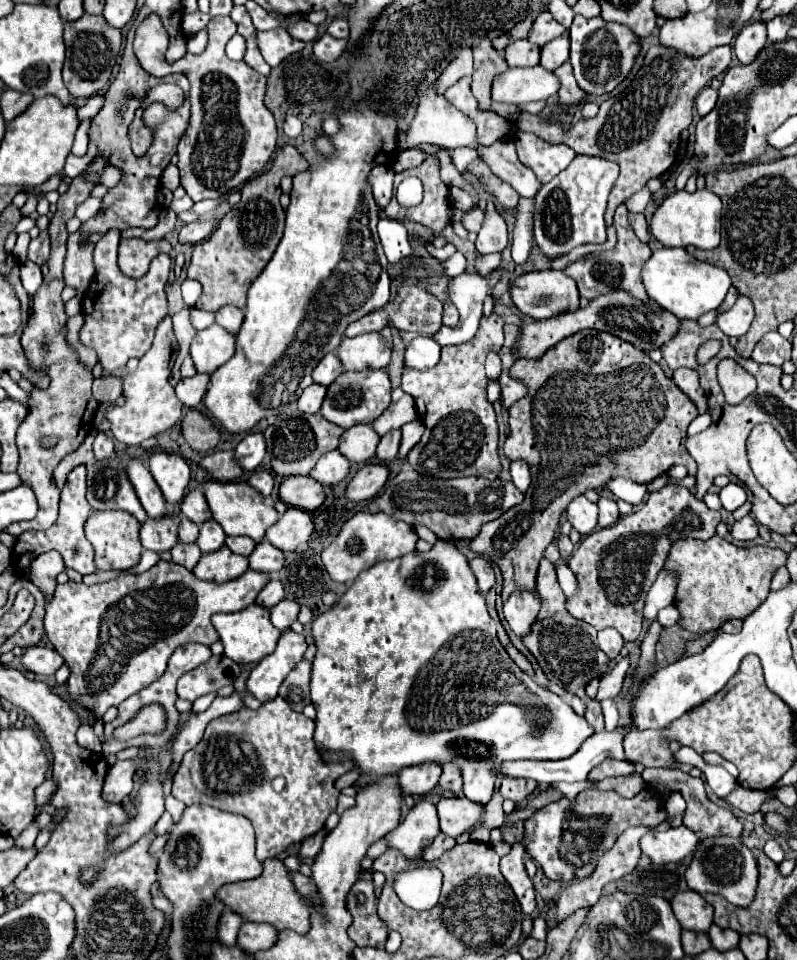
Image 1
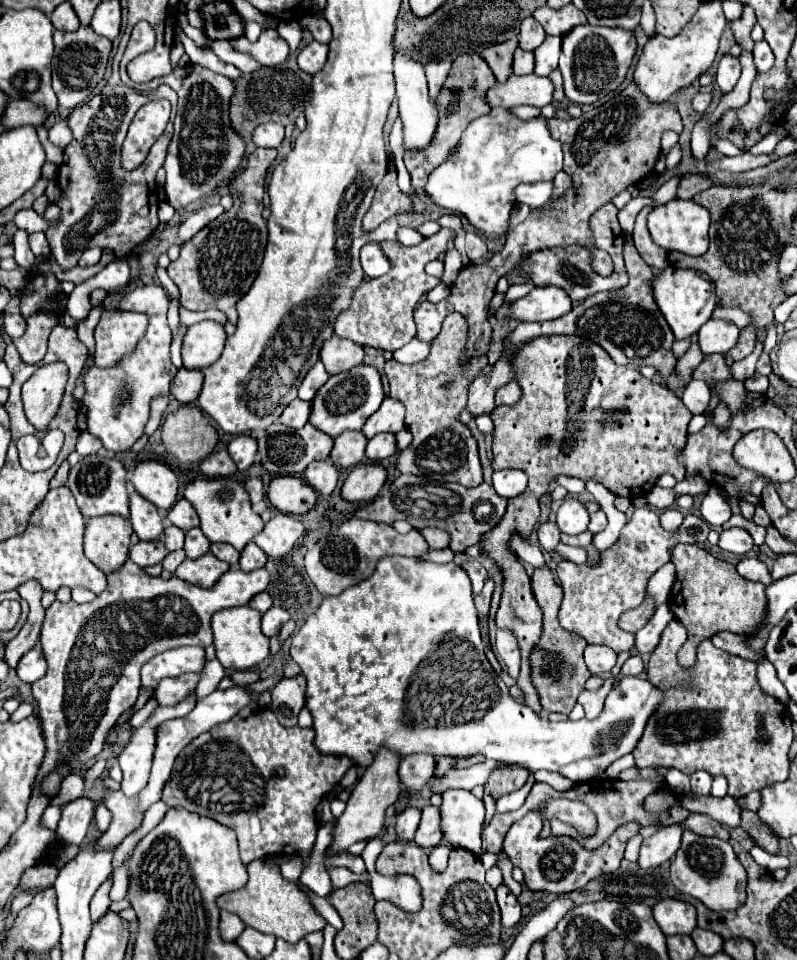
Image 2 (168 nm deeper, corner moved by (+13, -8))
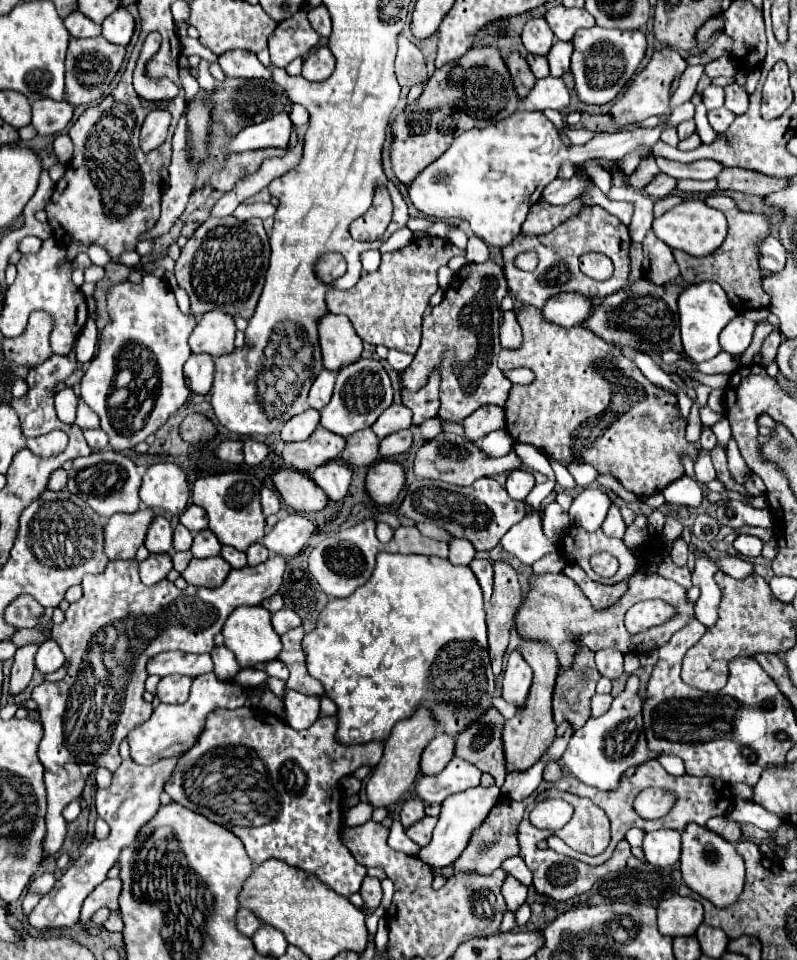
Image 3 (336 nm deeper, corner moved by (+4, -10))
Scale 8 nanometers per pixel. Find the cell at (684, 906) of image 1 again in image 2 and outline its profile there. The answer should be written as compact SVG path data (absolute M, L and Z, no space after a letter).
M667 898L653 906L653 916L665 936L691 934L697 926L695 908L689 902Z

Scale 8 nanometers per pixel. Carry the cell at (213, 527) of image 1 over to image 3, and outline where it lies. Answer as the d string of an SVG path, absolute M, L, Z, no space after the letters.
M202 530L194 536L194 544L192 544L192 554L196 558L210 558L210 556L218 556L220 554L220 542L218 538L210 532L210 530Z

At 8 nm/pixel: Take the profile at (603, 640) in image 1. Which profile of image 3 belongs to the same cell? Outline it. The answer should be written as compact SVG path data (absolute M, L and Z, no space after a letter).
M606 648L606 650L596 652L596 668L602 676L606 676L610 680L616 680L622 676L622 672L624 672L622 664L624 664L624 654L620 654L618 650Z

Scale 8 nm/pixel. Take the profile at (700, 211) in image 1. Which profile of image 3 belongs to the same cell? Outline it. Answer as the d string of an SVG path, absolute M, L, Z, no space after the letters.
M686 200L678 206L674 206L664 216L656 218L652 228L654 228L656 236L662 242L666 242L670 248L684 250L684 252L688 252L690 256L696 256L696 258L704 258L704 256L712 254L712 250L716 250L722 244L722 240L726 238L724 214L706 206L706 202L702 202L702 200Z

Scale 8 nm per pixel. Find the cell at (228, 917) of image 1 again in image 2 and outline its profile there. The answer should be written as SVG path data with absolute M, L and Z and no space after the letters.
M221 910L221 924L219 924L219 928L221 928L223 940L233 942L245 930L245 924L241 922L241 918L237 914L231 914L227 910Z

